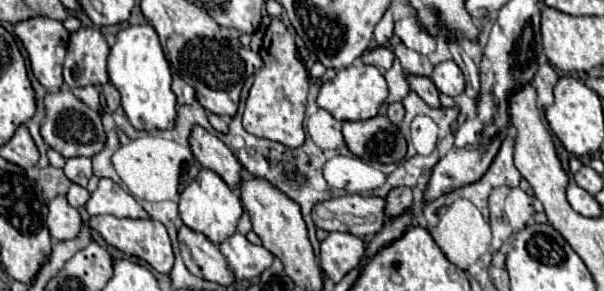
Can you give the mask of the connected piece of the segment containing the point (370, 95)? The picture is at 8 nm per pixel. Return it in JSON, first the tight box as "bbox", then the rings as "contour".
{"bbox":[317,63,387,121],"contour":[[[355,63],[353,67],[345,67],[337,71],[337,75],[321,85],[317,105],[329,111],[339,121],[363,121],[377,115],[381,103],[387,99],[387,83],[381,71],[375,65]]]}

